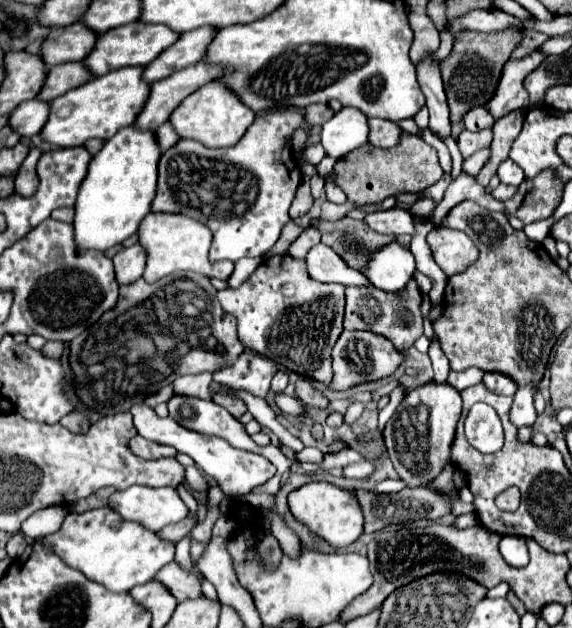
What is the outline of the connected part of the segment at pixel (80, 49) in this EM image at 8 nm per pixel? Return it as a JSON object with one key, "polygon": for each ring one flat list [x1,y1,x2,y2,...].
{"polygon":[[75,22,65,28,53,28,53,32,41,46,41,56,49,66,85,60,85,56,89,56,95,48,97,36,97,32,93,32,81,22]]}

